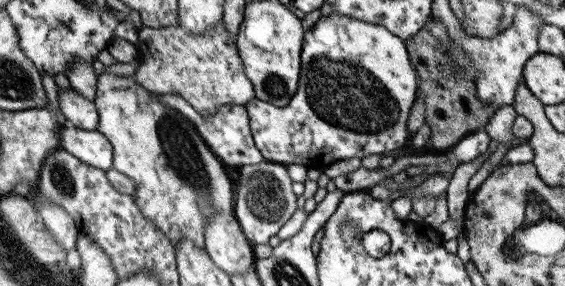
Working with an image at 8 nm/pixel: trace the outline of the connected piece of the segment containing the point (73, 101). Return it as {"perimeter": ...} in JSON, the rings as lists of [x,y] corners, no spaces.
{"perimeter":[[[59,89],[58,104],[60,111],[73,125],[86,130],[98,130],[98,111],[95,104],[79,95],[76,90],[63,91]]]}

